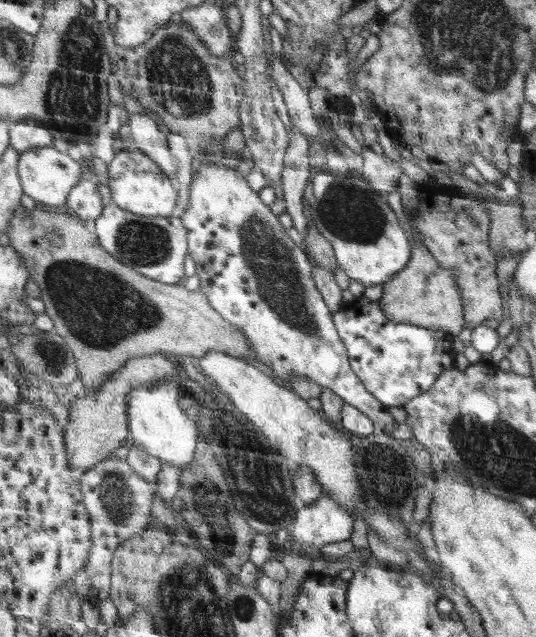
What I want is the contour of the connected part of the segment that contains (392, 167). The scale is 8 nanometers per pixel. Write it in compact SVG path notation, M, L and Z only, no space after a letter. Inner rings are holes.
M371 148L361 152L363 167L360 168L367 183L379 193L388 194L397 190L404 171L395 160L378 155Z

